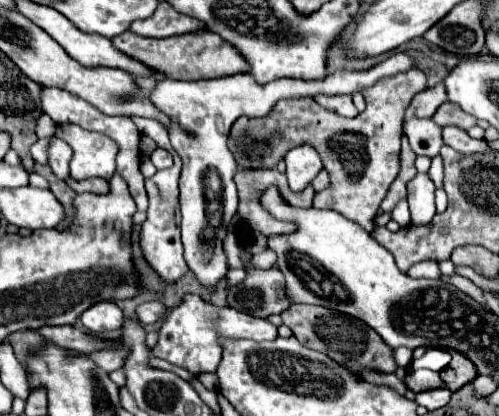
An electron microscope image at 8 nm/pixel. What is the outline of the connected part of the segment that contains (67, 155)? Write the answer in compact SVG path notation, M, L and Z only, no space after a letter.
M52 138L50 150L48 150L48 164L60 180L68 178L70 158L72 158L72 148L66 142L62 142L60 138Z

